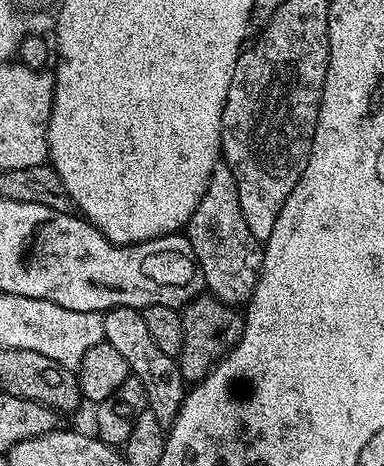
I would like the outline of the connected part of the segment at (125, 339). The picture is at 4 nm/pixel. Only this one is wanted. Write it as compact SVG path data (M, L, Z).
M116 306L112 310L103 311L102 315L105 324L103 341L114 344L114 348L118 348L118 353L122 356L122 360L126 360L129 371L140 378L142 388L146 388L148 409L154 412L154 416L158 416L158 420L166 428L170 428L182 408L186 393L186 383L180 371L179 361L166 356L166 352L162 352L158 344L154 344L154 336L150 336L141 311L129 306Z

